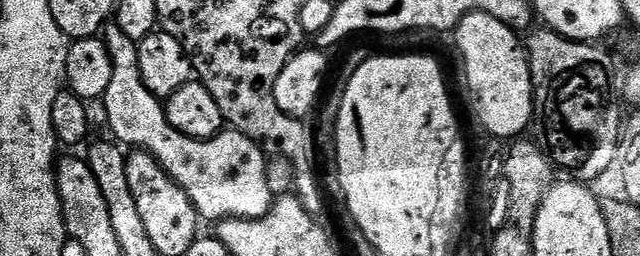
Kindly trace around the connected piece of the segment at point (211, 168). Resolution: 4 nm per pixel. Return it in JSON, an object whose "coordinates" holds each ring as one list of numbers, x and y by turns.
{"coordinates":[[116,23,105,26,104,40,108,55,112,59,112,83,108,83,104,104,106,104,106,121,114,132,113,140,123,146,131,145,129,147,131,150,150,153,155,157,163,171,186,192,188,199,192,199,203,222,217,223,227,221,229,217,240,219,265,217,276,197,268,189,268,178,265,174,268,157,262,148,252,139,231,128,203,141,186,137,180,131,176,131,176,127,168,123,163,102,154,97,152,91,148,91,148,87,142,85,138,66,138,42,128,39,128,35,124,35,124,31,120,31]]}

